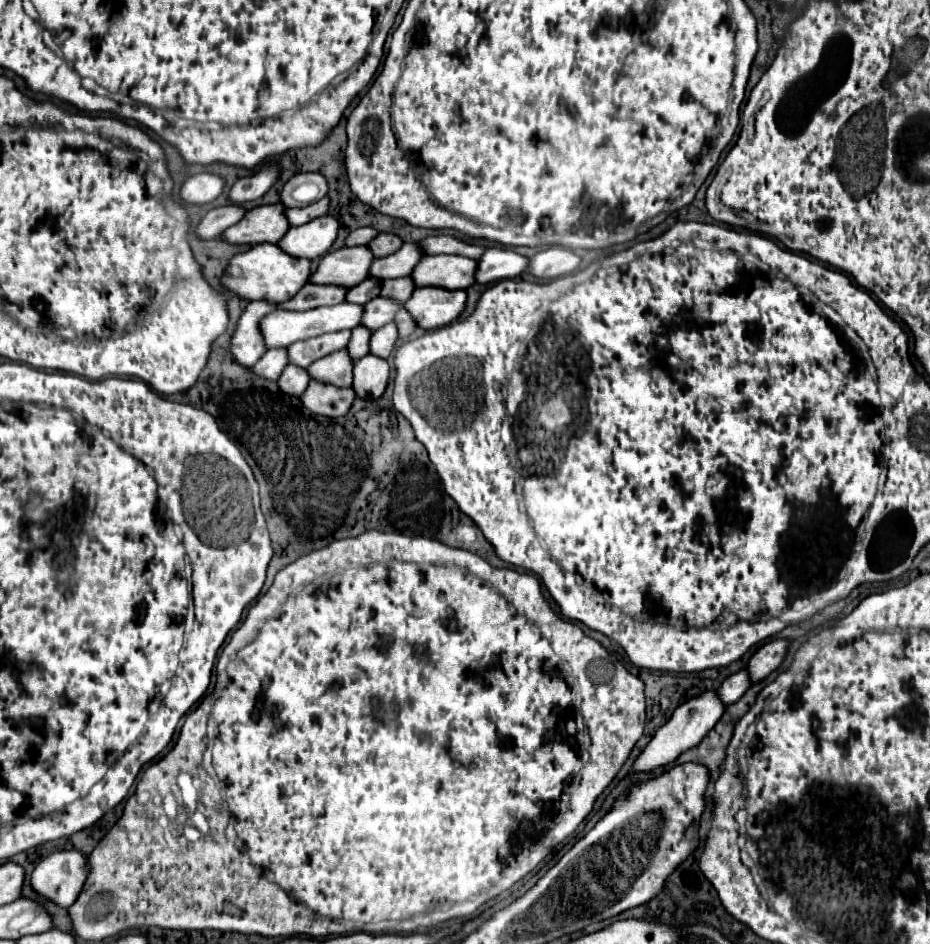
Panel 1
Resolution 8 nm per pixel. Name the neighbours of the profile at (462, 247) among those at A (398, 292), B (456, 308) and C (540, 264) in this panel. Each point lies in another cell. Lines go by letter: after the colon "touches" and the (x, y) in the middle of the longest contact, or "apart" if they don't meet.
A: apart
B: apart
C: apart

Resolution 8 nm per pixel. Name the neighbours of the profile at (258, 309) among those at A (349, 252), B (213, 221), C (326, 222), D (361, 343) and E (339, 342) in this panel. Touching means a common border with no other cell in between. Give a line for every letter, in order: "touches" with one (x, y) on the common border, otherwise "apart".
A: apart
B: apart
C: apart
D: apart
E: apart

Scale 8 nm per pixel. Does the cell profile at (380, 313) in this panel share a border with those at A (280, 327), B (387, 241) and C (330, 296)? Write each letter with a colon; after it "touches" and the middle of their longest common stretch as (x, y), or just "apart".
A: touches (363, 314)
B: apart
C: apart

